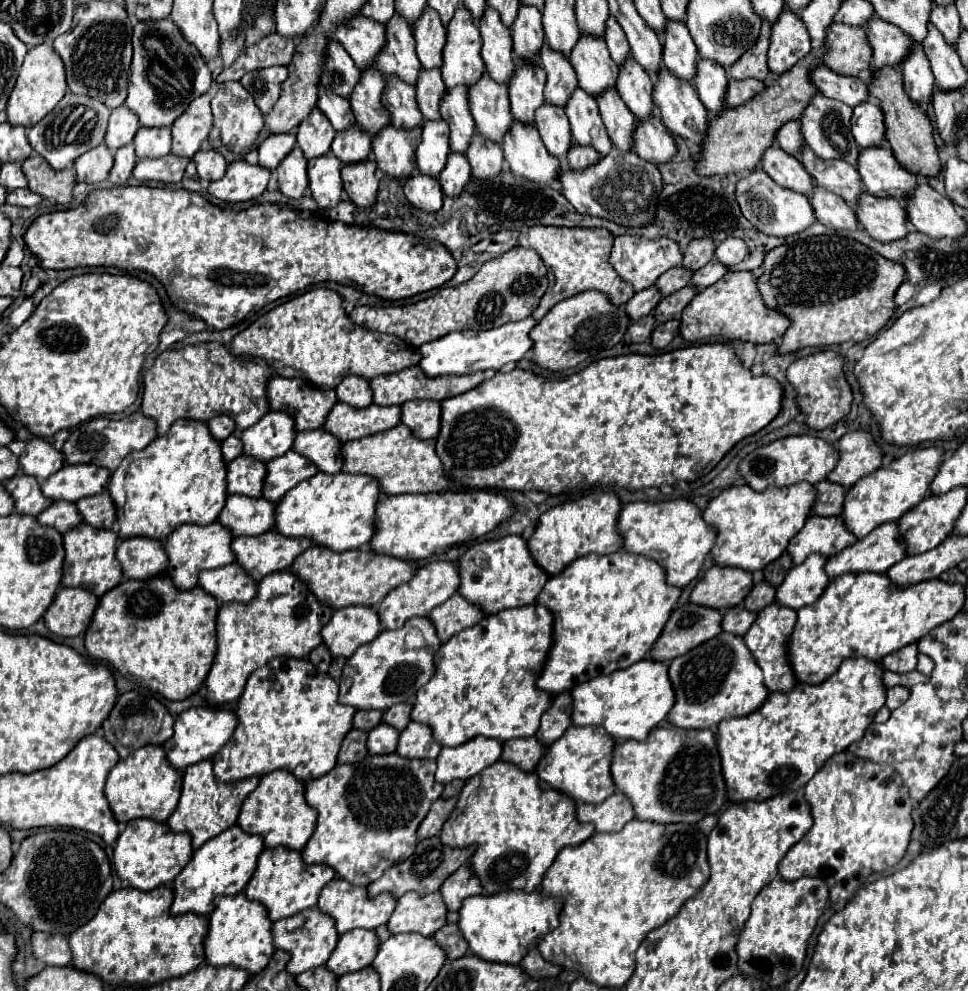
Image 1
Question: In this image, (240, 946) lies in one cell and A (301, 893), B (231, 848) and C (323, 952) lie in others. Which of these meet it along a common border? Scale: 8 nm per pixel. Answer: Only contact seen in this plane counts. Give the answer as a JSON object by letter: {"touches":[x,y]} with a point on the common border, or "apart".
{"A":{"touches":[261,903]},"B":{"touches":[221,896]},"C":{"touches":[272,936]}}

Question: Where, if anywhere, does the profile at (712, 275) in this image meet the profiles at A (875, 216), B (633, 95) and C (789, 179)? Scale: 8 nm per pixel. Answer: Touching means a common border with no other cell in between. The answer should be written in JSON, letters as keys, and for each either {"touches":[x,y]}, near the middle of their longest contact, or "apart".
{"A":"apart","B":"apart","C":"apart"}

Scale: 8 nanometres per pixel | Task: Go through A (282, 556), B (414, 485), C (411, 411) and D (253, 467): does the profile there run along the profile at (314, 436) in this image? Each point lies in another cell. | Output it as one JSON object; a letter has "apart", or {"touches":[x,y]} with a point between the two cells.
{"A":"apart","B":{"touches":[342,457]},"C":"apart","D":"apart"}

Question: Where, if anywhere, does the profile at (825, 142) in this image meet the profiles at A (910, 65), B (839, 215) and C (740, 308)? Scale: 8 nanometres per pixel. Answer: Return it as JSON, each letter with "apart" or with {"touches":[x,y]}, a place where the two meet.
{"A":"apart","B":"apart","C":"apart"}

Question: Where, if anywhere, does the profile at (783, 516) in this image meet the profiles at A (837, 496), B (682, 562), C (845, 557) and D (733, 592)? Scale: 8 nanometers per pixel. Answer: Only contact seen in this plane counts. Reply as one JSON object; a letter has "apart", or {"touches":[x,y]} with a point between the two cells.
{"A":{"touches":[815,499]},"B":{"touches":[710,526]},"C":"apart","D":{"touches":[733,566]}}

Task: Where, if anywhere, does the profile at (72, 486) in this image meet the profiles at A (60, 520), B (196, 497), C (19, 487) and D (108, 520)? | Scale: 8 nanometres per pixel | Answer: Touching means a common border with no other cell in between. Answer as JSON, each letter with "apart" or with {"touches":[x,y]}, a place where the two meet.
{"A":{"touches":[65,500]},"B":{"touches":[108,481]},"C":{"touches":[44,493]},"D":{"touches":[91,495]}}

